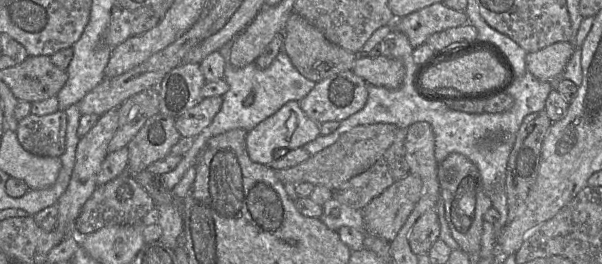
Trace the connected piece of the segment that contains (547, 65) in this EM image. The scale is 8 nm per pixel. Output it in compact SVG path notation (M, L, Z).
M557 42L536 52L526 54L526 69L536 79L551 82L563 74L574 52L570 42Z

